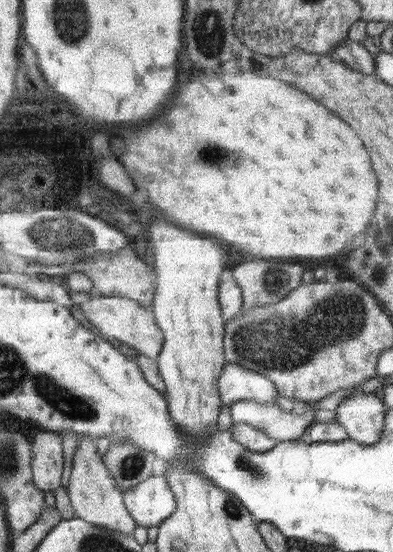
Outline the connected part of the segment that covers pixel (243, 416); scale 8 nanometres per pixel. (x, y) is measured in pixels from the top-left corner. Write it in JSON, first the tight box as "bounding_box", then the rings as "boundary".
{"bounding_box":[230,401,319,442],"boundary":[[[238,401],[230,406],[231,430],[240,424],[248,424],[263,430],[278,442],[303,440],[308,429],[315,423],[319,409],[301,415],[285,411],[277,404],[261,404],[255,401]]]}

